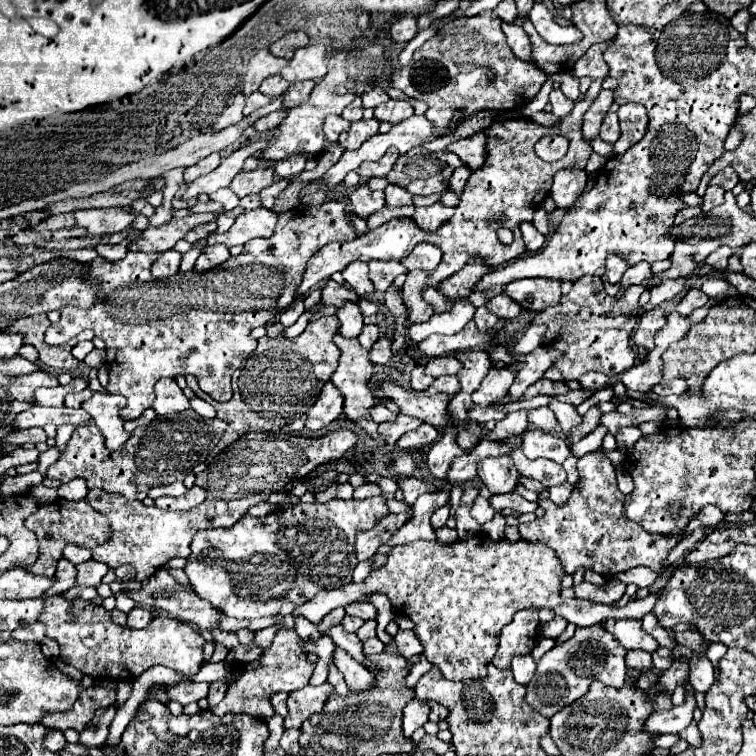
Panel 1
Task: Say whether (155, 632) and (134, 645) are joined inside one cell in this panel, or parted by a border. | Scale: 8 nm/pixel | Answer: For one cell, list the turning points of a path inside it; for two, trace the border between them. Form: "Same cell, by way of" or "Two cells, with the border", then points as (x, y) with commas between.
Same cell, by way of (148, 644)

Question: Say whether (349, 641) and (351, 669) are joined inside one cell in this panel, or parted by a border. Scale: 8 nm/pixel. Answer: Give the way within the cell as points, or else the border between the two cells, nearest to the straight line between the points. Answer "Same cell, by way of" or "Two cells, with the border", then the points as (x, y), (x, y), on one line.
Two cells, with the border (337, 646), (341, 647), (342, 649), (345, 649), (352, 657), (354, 657), (354, 659), (358, 660), (358, 663), (364, 664)

